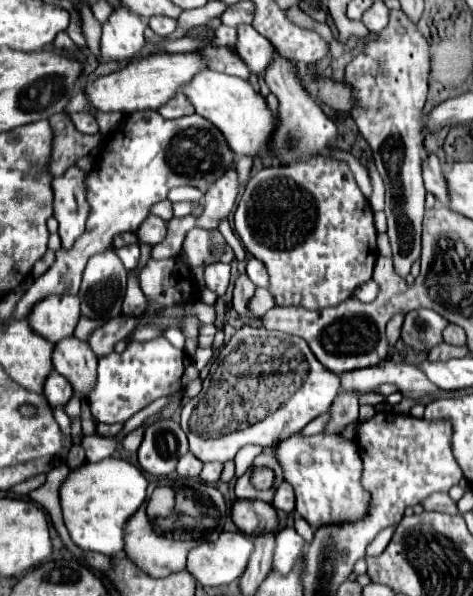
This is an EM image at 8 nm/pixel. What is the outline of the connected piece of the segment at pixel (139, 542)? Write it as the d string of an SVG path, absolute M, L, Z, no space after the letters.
M145 505L127 523L125 553L135 561L135 565L139 565L139 569L143 569L151 577L167 577L171 573L183 571L185 561L187 561L187 553L197 545L199 545L197 541L175 541L175 539L167 539L163 535L157 535L155 529L151 527L151 521L145 515Z

